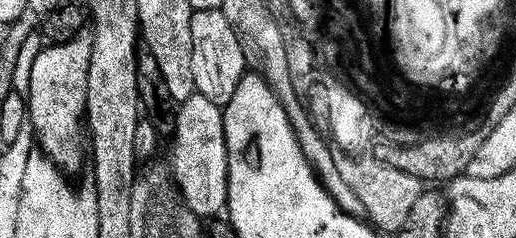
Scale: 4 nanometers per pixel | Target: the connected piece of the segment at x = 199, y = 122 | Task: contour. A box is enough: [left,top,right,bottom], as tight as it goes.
[169,94,227,218]

